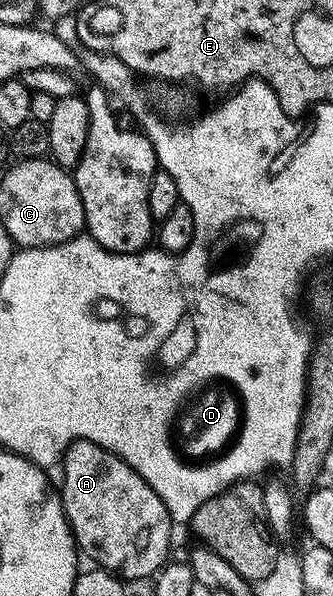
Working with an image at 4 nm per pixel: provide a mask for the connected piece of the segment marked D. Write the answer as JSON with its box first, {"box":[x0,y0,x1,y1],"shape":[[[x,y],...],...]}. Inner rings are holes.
{"box":[167,374,248,461],"shape":[[[219,374],[202,378],[194,387],[182,390],[172,406],[171,420],[167,422],[168,437],[183,456],[191,455],[186,456],[191,460],[202,461],[211,453],[231,451],[245,436],[248,401],[234,379]]]}

